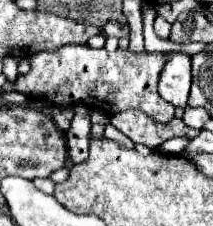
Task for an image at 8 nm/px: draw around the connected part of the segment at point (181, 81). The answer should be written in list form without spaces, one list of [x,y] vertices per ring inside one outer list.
[[[184,53],[168,55],[168,65],[164,65],[164,73],[160,73],[158,93],[164,101],[172,103],[174,107],[180,107],[180,109],[188,107],[190,55],[184,55]]]

